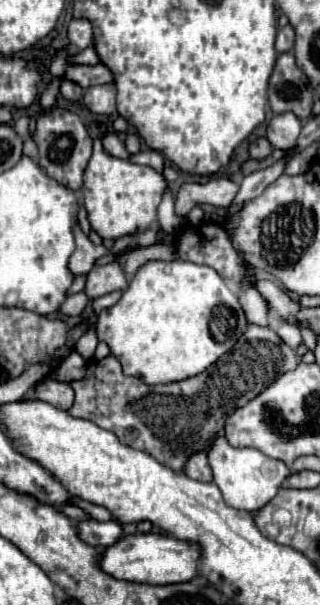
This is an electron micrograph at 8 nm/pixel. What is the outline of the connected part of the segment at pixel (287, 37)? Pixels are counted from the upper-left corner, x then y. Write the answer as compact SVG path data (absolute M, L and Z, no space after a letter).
M292 25L280 27L278 37L276 37L276 51L286 53L286 51L292 51L292 47L294 47L294 29L292 29Z

